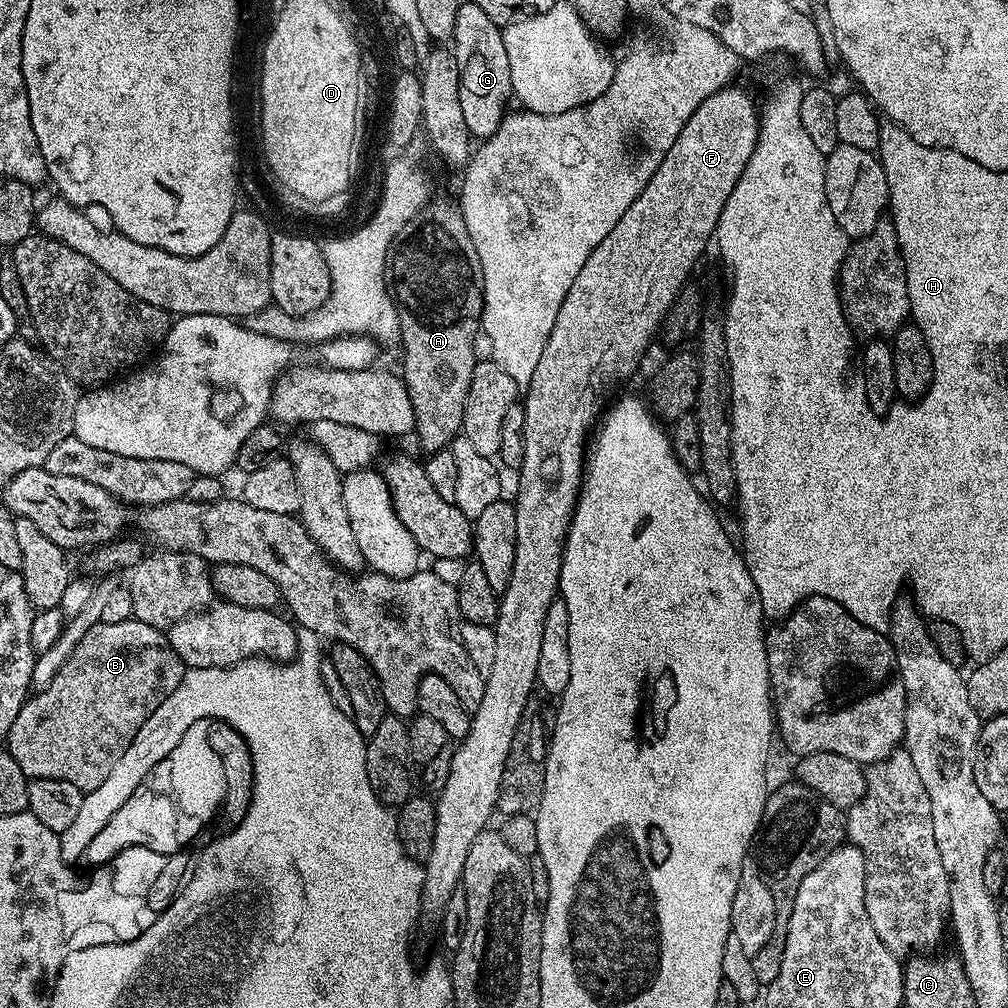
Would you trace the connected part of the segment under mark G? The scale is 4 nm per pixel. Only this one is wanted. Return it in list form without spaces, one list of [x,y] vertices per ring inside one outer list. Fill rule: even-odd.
[[[474,2],[461,3],[454,34],[450,41],[460,67],[460,97],[462,98],[462,118],[466,118],[469,137],[484,142],[498,130],[506,115],[504,103],[513,99],[510,76],[510,60],[503,45],[501,25],[486,18],[483,10],[478,10]]]

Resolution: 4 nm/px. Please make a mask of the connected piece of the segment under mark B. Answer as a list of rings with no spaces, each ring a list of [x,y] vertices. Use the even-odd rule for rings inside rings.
[[[135,618],[114,624],[93,623],[86,634],[82,634],[82,642],[74,646],[62,670],[58,670],[54,682],[25,699],[8,731],[8,752],[32,780],[74,782],[85,794],[98,790],[110,770],[118,766],[118,758],[126,754],[138,730],[142,730],[154,710],[178,690],[185,671],[184,660],[154,626]]]

